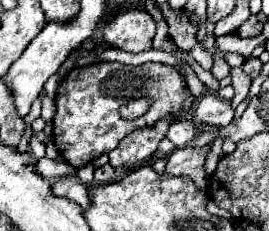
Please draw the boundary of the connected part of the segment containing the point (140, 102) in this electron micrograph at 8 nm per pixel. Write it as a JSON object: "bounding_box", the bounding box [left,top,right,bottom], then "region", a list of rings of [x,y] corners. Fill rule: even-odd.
{"bounding_box":[121,99,149,119],"region":[[[135,99],[135,101],[129,101],[129,105],[123,105],[121,115],[123,115],[125,119],[137,119],[137,117],[143,115],[147,109],[149,109],[149,99]]]}

